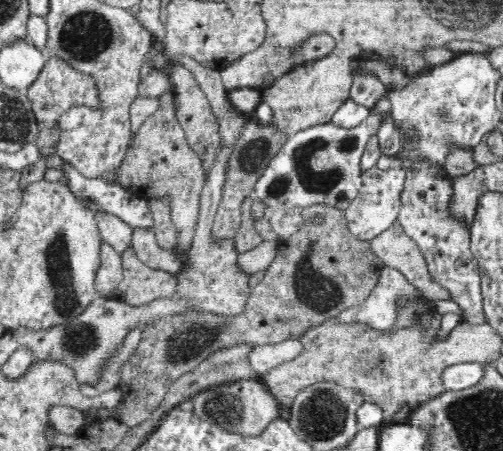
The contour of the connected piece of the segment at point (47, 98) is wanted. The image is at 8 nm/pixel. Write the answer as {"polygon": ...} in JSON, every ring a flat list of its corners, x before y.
{"polygon":[[51,58,47,63,44,64,39,76,37,77,37,80,27,88,26,94,31,99,31,104,33,107,33,113,35,113,35,117,37,117,37,123,39,123,39,130,41,130,41,126,43,127,54,127,58,124,59,117,65,112,66,109,73,107,77,104,83,104,87,103,87,105,96,105,98,102,96,102,96,98,94,96,97,94,96,91,91,89,91,80,89,75,85,75,82,73,79,73,75,70,73,70,73,67,66,66,65,62,62,62,62,60,58,60,58,58]]}

